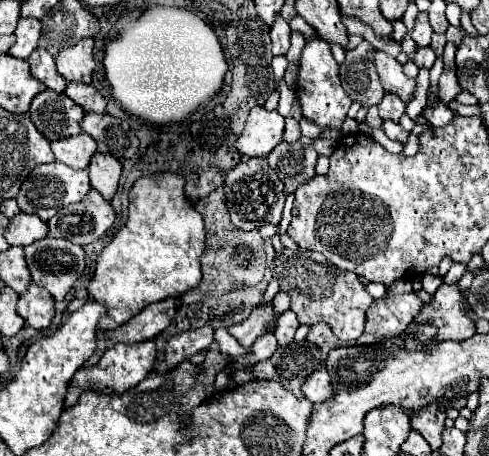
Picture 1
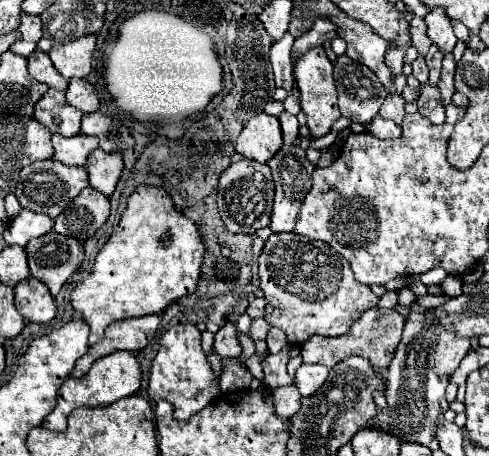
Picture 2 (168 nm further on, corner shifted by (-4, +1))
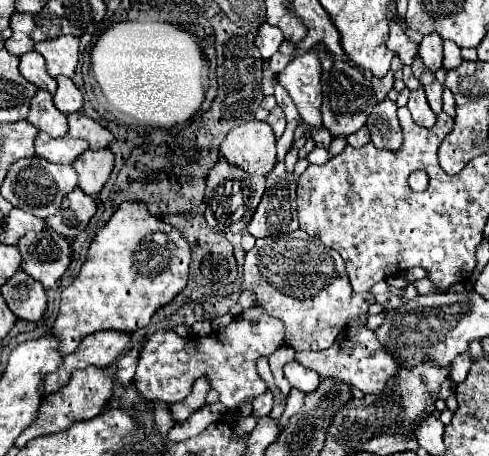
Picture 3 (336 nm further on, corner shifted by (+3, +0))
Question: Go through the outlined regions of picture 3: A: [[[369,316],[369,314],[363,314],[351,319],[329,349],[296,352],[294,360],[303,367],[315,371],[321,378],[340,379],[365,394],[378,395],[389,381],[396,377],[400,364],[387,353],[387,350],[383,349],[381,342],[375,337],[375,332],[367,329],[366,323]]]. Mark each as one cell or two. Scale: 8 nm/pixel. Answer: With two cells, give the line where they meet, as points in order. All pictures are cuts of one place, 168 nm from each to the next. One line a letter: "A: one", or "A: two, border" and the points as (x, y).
A: one

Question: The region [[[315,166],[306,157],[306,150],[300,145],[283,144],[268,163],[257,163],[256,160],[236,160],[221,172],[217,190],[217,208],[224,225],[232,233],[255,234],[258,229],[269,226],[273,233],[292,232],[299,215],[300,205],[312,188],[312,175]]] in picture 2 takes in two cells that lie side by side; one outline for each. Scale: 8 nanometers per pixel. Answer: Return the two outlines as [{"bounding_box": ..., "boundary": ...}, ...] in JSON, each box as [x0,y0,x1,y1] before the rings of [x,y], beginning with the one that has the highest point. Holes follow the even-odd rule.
[{"bounding_box":[267,144,315,233],"boundary":[[[283,144],[276,155],[268,160],[267,165],[271,169],[273,184],[275,185],[274,204],[272,207],[272,217],[269,220],[269,228],[273,233],[292,232],[299,215],[300,205],[304,197],[312,188],[312,175],[315,166],[306,157],[306,150],[300,145]]]},{"bounding_box":[217,160,275,234],"boundary":[[[236,160],[221,172],[217,188],[217,208],[224,225],[232,233],[255,234],[258,229],[269,226],[274,204],[275,185],[273,184],[272,172],[267,163],[257,163],[256,160]]]}]

